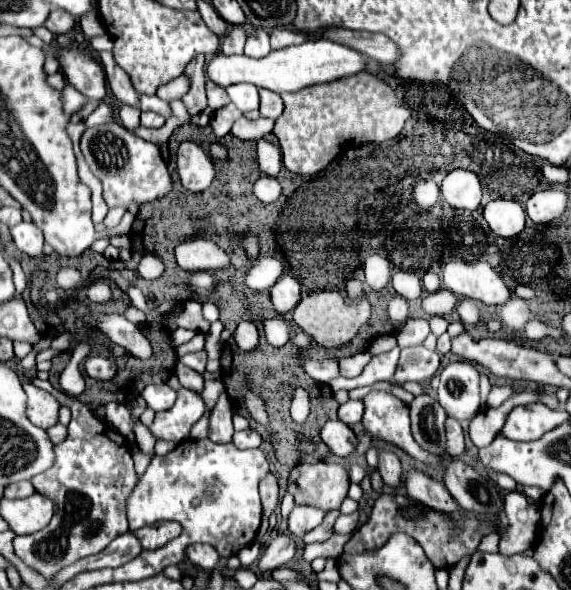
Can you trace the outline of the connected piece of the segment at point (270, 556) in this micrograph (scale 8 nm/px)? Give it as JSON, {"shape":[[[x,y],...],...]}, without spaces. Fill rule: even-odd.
{"shape":[[[277,535],[269,547],[265,549],[263,557],[259,559],[259,569],[261,571],[273,571],[285,563],[289,563],[297,553],[295,539],[289,535]]]}

